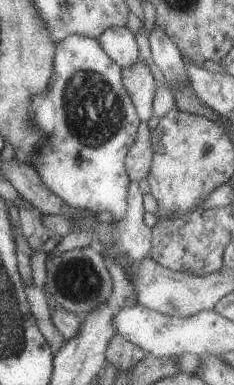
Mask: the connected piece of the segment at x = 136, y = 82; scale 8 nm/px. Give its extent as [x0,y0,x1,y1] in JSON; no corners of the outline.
[122,61,156,121]

